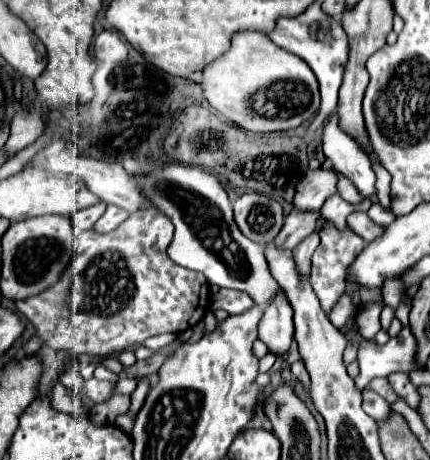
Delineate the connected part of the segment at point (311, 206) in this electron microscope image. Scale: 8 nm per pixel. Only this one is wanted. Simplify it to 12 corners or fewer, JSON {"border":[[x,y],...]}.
{"border":[[307,171],[293,209],[317,213],[337,193],[337,175]]}

